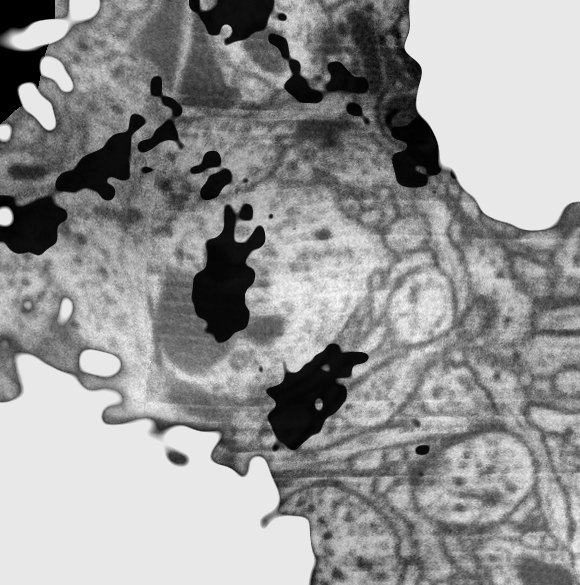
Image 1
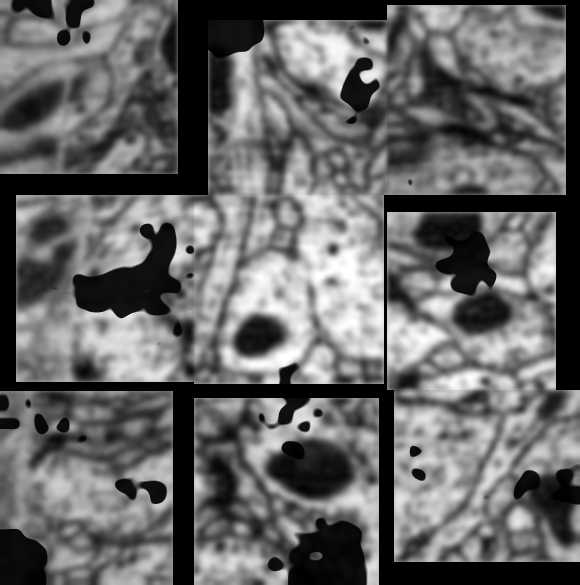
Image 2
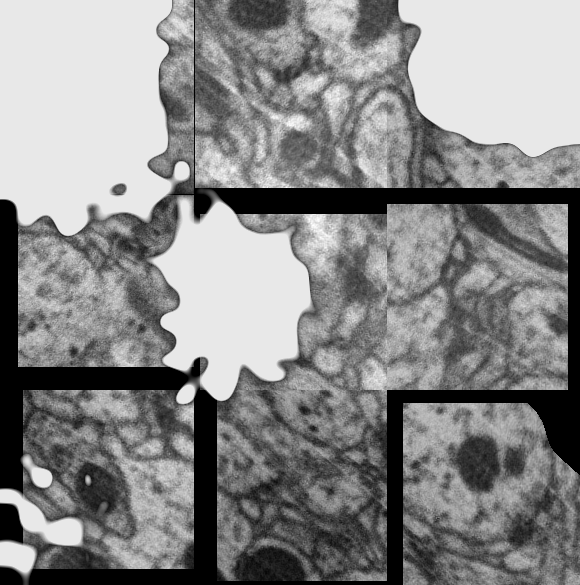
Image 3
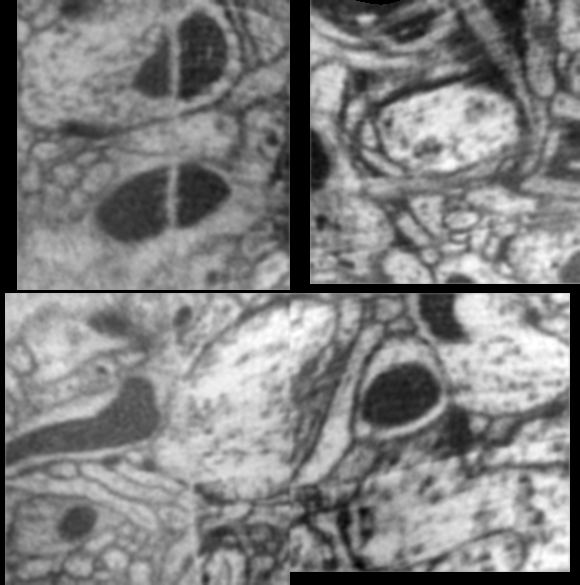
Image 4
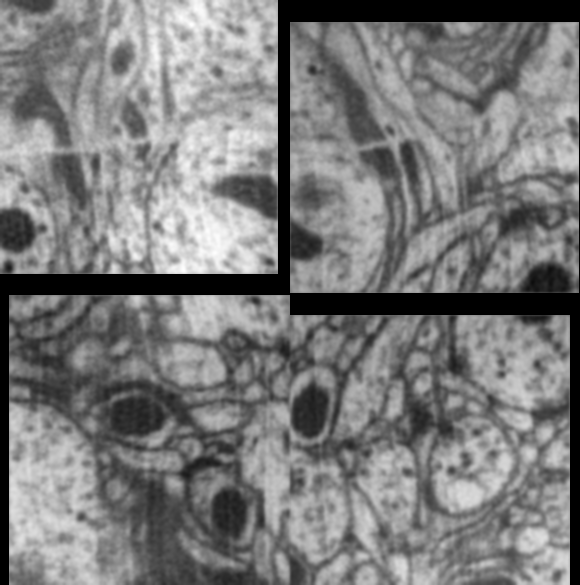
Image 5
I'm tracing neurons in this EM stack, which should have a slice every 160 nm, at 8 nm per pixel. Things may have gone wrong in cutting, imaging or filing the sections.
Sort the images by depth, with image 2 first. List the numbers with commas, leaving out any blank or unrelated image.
2, 4, 3, 5, 1

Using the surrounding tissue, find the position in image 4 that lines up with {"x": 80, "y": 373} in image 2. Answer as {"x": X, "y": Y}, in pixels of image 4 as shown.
{"x": 202, "y": 490}

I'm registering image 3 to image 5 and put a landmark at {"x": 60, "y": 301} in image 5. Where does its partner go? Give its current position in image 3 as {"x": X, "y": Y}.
{"x": 529, "y": 269}

